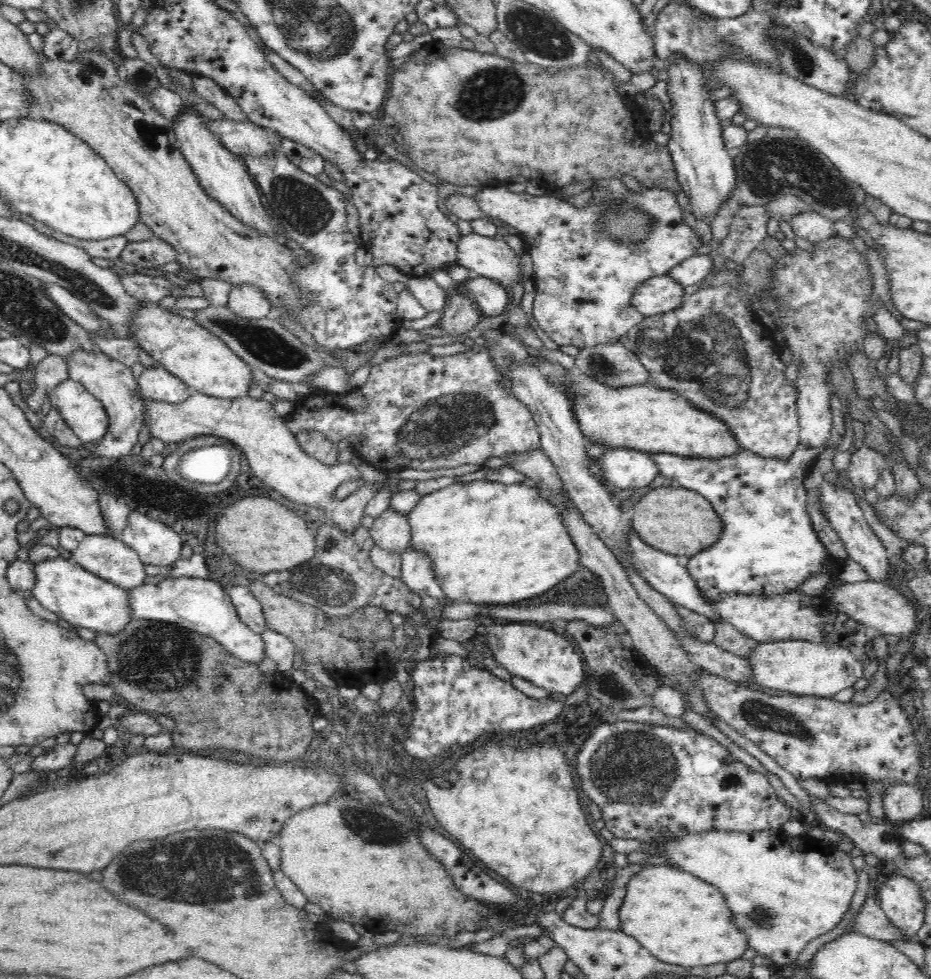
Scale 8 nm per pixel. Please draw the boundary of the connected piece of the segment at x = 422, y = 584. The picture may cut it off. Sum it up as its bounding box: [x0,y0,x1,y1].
[401,546,446,599]

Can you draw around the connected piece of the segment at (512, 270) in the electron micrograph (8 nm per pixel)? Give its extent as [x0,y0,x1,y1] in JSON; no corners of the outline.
[456,232,522,290]

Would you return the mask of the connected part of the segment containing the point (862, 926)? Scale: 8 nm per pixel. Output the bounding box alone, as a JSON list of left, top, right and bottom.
[852,893,912,943]

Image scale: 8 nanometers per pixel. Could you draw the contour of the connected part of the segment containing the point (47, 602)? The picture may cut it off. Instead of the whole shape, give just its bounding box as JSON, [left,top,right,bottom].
[27,557,130,636]

